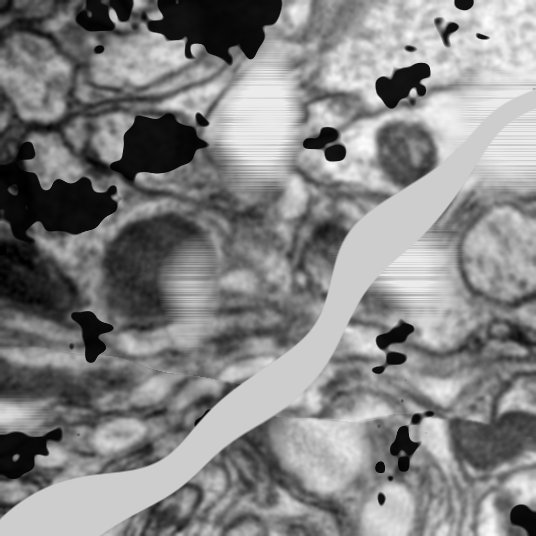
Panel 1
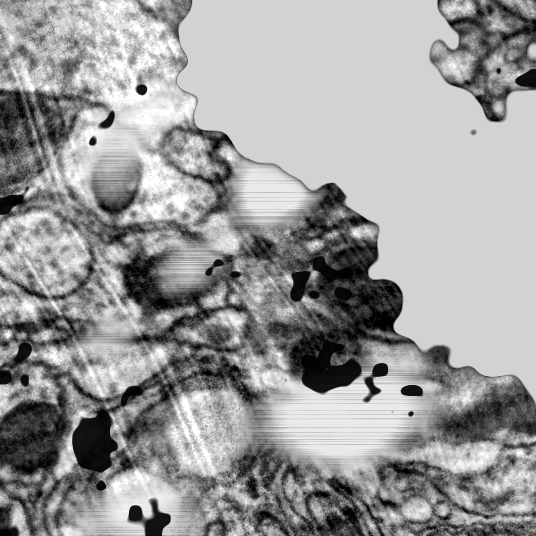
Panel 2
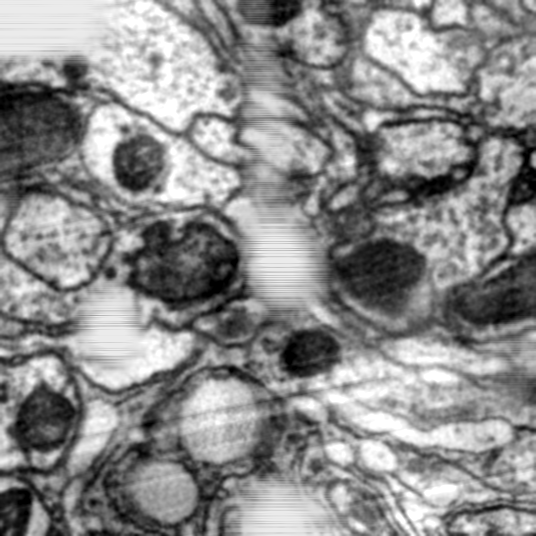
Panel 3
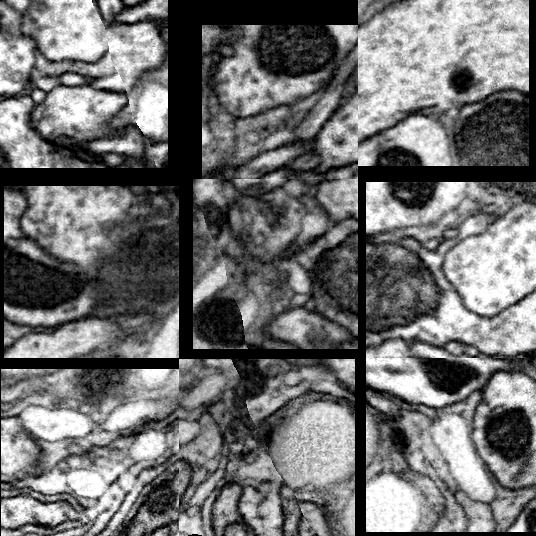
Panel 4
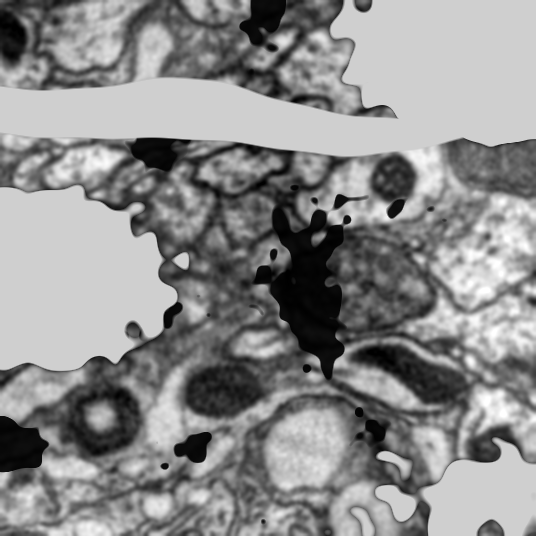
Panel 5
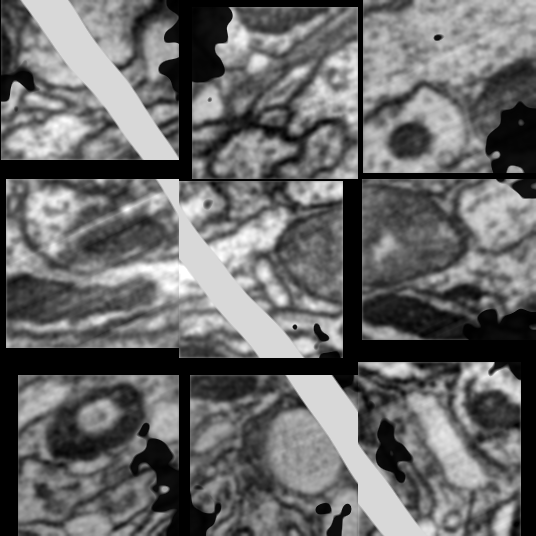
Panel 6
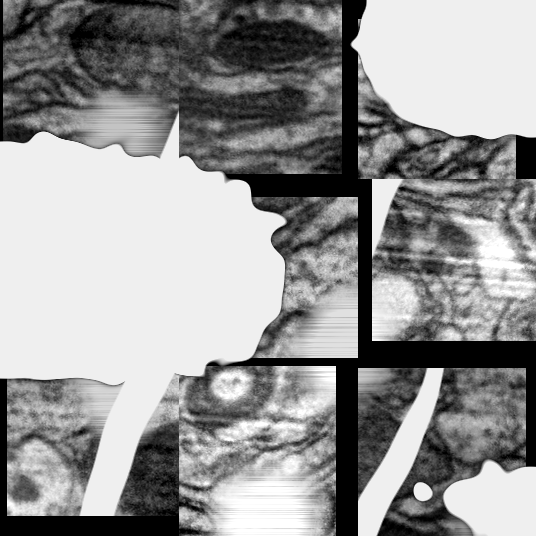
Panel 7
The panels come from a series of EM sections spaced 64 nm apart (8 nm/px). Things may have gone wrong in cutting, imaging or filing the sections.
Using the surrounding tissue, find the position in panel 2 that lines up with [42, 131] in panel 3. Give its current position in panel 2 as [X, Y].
[28, 142]

